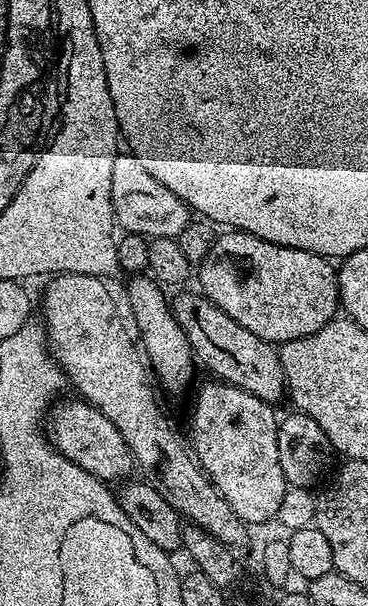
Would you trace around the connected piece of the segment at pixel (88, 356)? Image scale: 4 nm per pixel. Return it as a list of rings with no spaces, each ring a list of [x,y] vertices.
[[[58,274],[51,279],[52,282],[44,290],[44,318],[48,345],[57,366],[64,371],[65,379],[77,390],[83,401],[89,402],[118,432],[122,432],[122,440],[130,448],[135,465],[145,470],[147,481],[155,486],[159,494],[175,508],[181,519],[187,520],[191,525],[201,526],[210,536],[220,542],[225,542],[229,548],[237,548],[244,542],[249,527],[226,504],[223,496],[217,492],[216,486],[208,479],[207,474],[200,468],[200,463],[190,453],[189,447],[176,435],[174,427],[168,423],[166,415],[160,411],[156,403],[156,394],[152,391],[153,383],[150,381],[150,370],[134,341],[133,335],[128,335],[124,327],[125,319],[118,312],[114,300],[106,290],[106,284],[100,278],[86,276],[85,274]]]

